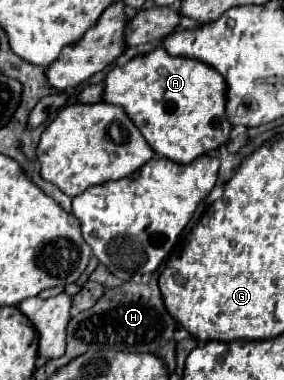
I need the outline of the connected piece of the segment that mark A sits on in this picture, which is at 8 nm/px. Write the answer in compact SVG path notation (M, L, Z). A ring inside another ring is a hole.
M156 47L146 55L136 55L122 67L114 67L108 73L104 85L106 89L102 99L106 103L120 105L142 131L150 147L158 155L164 155L176 163L190 163L192 159L216 151L230 141L232 125L226 119L226 81L218 71L214 71L214 67L208 67L202 61L172 57L162 47Z

